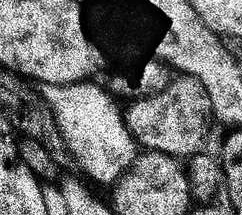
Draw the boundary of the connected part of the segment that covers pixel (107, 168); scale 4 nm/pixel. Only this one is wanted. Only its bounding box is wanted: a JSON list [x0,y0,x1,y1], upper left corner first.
[40,82,138,186]

